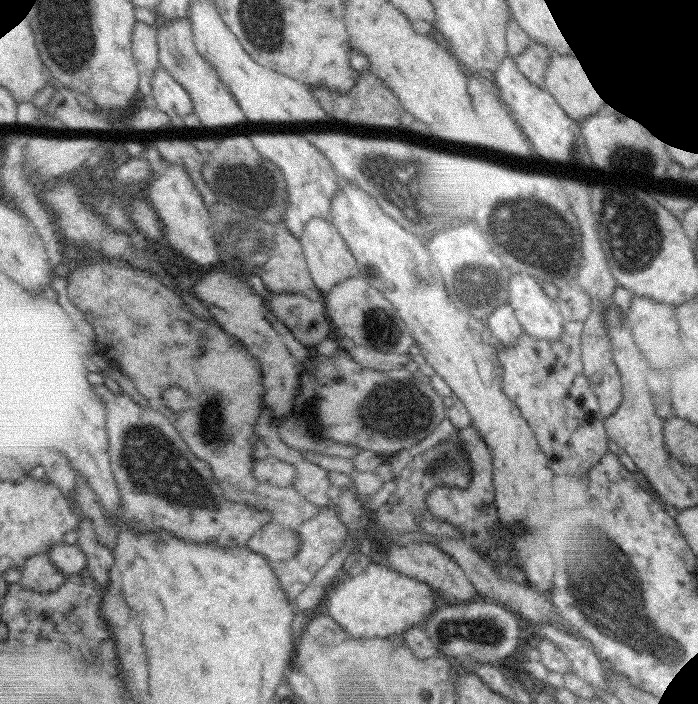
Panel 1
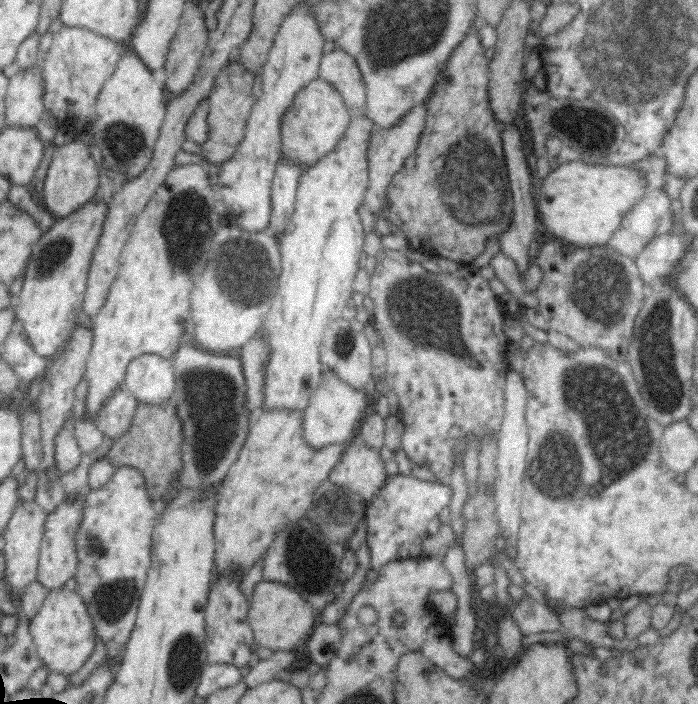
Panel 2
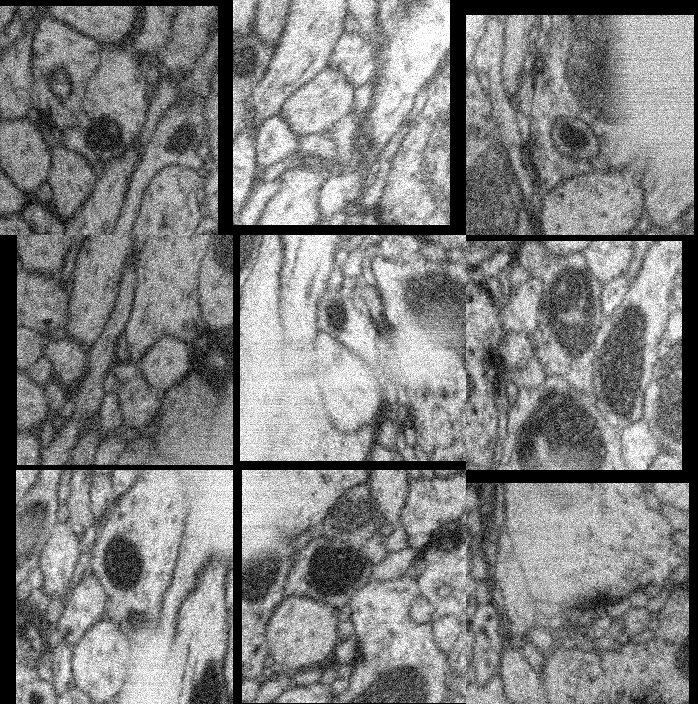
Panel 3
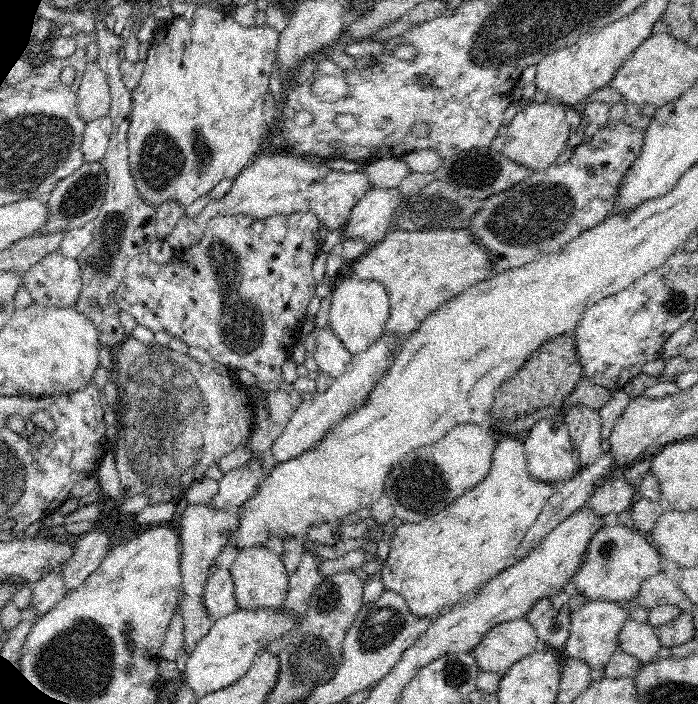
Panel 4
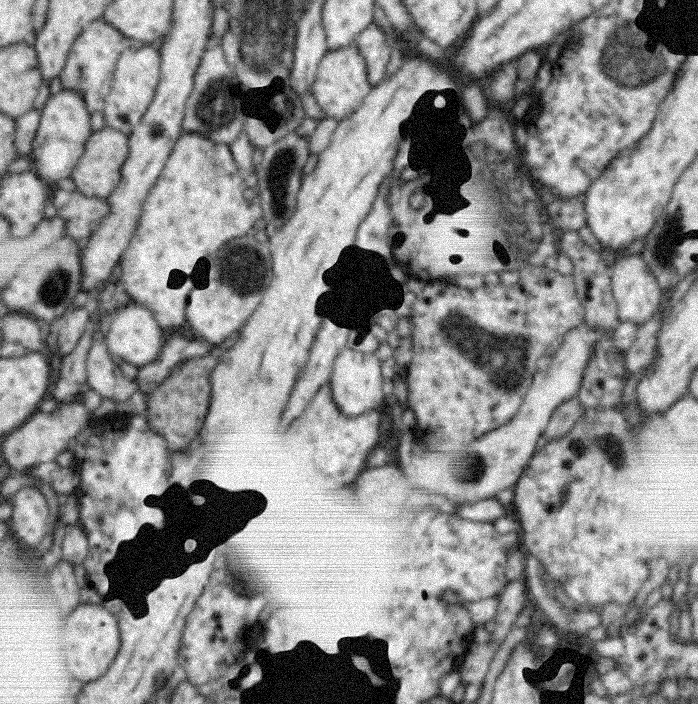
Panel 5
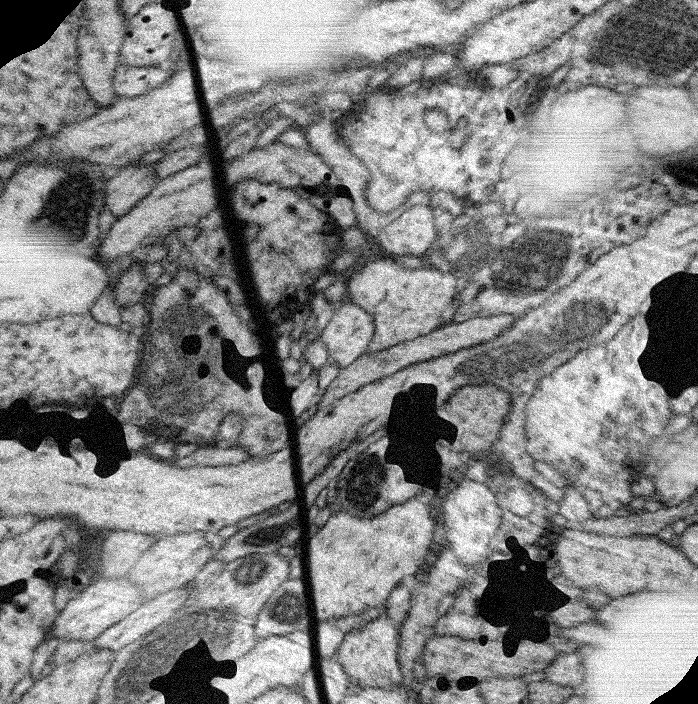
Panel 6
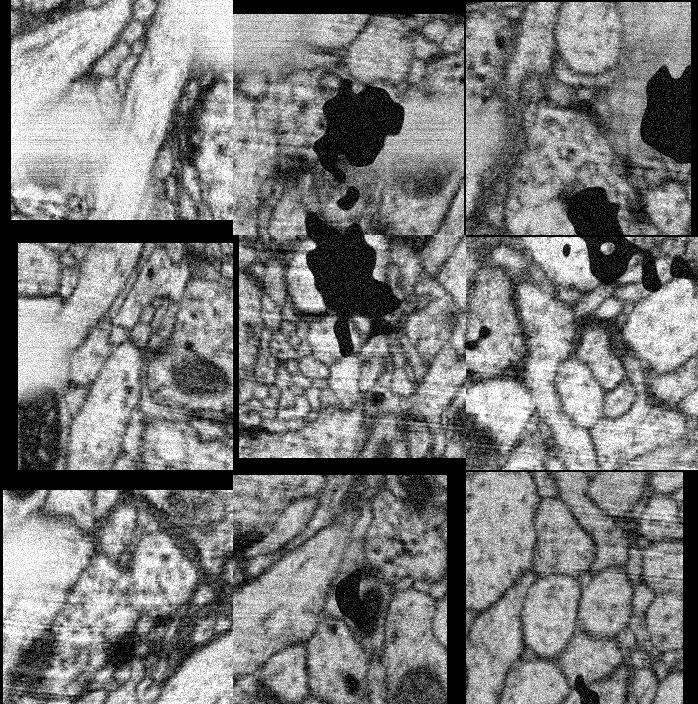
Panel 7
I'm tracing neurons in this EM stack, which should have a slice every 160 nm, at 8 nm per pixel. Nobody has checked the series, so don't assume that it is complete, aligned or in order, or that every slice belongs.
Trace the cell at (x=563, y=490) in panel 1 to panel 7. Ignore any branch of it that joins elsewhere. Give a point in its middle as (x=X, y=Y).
(x=284, y=672)

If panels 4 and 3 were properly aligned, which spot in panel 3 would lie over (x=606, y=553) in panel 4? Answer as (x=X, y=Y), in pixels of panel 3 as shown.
(x=72, y=300)

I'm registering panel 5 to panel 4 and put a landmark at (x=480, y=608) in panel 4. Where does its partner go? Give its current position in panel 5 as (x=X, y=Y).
(x=128, y=190)

